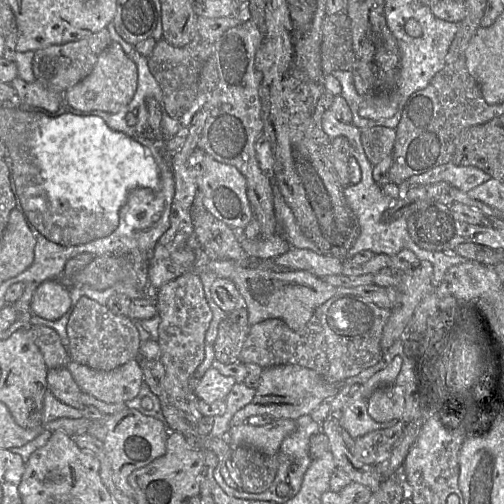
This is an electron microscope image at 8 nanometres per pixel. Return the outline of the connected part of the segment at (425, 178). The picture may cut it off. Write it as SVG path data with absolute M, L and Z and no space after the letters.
M450 161L425 173L411 176L408 183L410 185L427 185L447 182L450 186L468 193L490 178L491 176L487 172L478 167L460 166Z

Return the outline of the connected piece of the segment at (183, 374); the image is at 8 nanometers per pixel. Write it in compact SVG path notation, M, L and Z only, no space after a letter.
M190 270L180 275L158 289L156 300L159 314L162 319L158 341L162 346L162 361L166 371L165 376L161 379L162 385L173 403L200 420L204 415L199 408L199 401L201 398L193 385L193 374L205 358L207 333L214 317L213 311L206 300L200 275L195 270Z

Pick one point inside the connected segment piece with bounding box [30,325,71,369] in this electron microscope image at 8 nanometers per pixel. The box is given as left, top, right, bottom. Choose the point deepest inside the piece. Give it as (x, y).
(55, 354)

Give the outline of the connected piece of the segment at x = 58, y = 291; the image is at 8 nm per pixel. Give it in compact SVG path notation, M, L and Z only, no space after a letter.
M49 279L41 283L30 303L32 314L50 321L61 318L70 307L70 290L59 279Z

